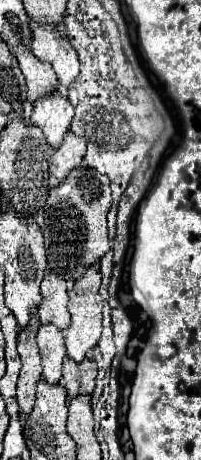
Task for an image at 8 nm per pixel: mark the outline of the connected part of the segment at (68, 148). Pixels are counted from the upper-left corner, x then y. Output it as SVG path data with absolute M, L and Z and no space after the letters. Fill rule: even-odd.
M67 132L63 136L61 146L49 156L49 172L57 180L63 180L73 168L81 164L83 156L85 156L85 138L79 138L73 132Z

